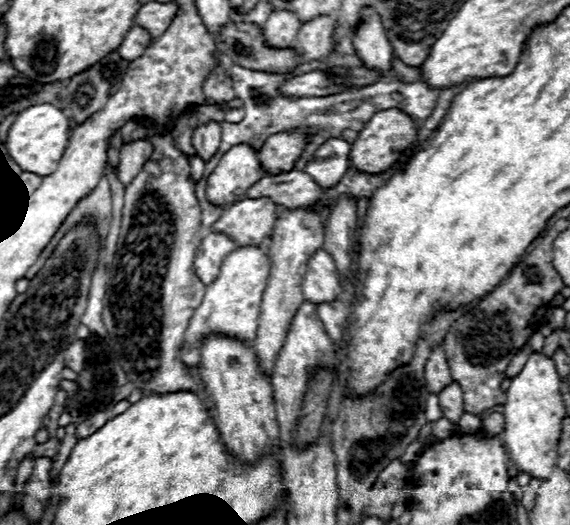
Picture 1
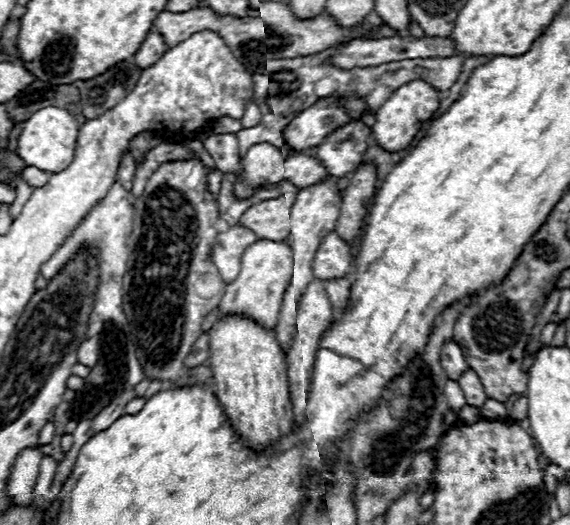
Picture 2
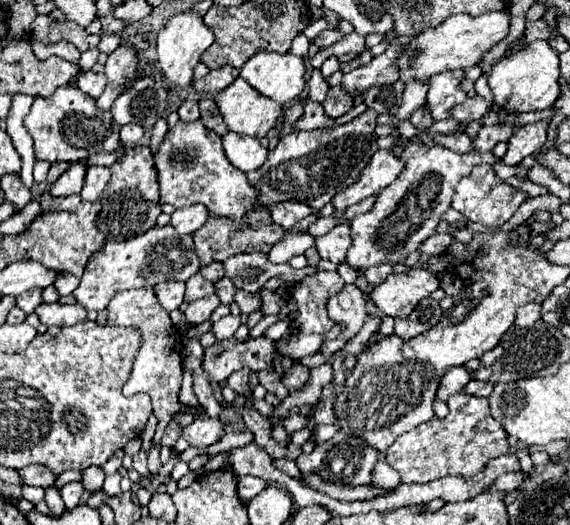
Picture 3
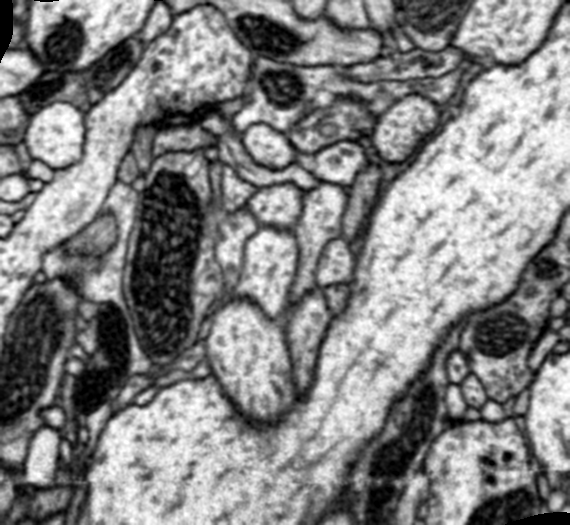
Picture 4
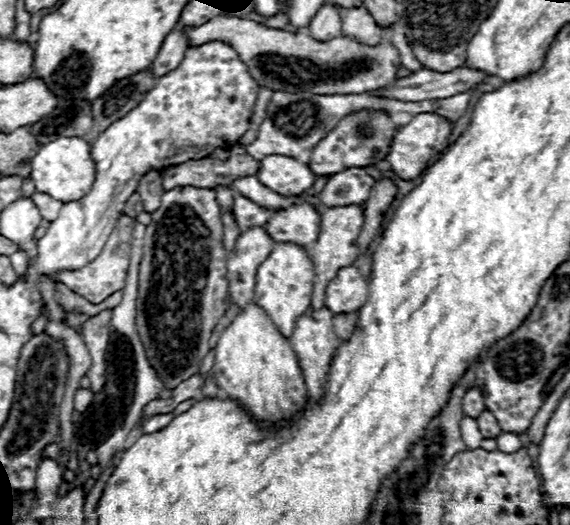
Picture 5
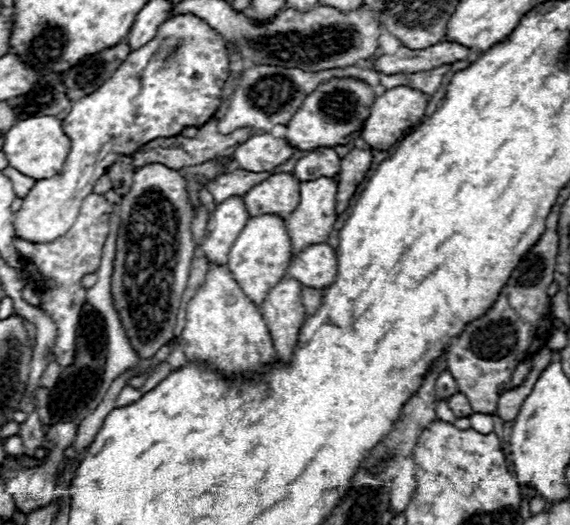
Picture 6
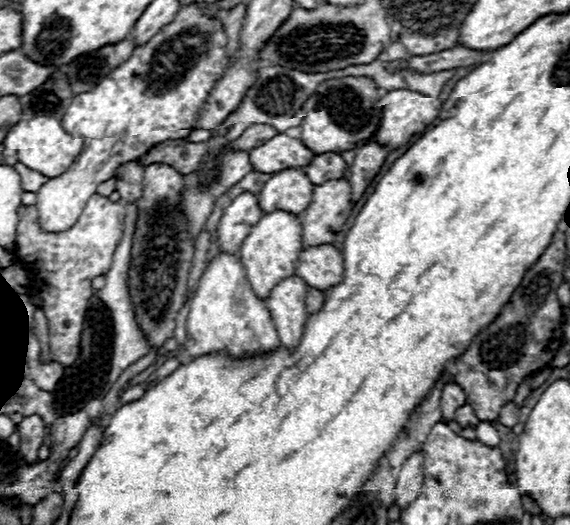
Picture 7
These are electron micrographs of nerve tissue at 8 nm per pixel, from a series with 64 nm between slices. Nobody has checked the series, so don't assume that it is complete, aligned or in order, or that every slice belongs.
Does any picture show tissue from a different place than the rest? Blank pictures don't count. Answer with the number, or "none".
3

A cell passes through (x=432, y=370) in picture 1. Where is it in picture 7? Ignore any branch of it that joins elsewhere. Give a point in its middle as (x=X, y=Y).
(x=454, y=396)

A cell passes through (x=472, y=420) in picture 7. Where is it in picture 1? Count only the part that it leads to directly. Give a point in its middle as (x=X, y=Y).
(x=451, y=401)

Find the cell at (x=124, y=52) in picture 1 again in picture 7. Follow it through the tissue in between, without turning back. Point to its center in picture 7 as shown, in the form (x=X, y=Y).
(x=165, y=7)

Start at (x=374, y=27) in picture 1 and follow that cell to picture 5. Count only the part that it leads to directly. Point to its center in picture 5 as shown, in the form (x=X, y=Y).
(x=378, y=0)

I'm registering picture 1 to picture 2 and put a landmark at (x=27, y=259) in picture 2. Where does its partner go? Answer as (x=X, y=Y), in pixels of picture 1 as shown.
(x=12, y=266)

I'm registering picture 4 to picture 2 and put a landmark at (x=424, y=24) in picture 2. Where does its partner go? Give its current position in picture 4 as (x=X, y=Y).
(x=417, y=42)

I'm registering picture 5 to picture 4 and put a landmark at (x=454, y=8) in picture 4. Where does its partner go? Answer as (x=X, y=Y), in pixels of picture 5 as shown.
(x=459, y=30)

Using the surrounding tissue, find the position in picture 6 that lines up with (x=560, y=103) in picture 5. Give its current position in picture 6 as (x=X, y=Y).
(x=531, y=81)

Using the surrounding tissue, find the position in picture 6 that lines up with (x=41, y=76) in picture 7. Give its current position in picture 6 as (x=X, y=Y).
(x=41, y=77)

